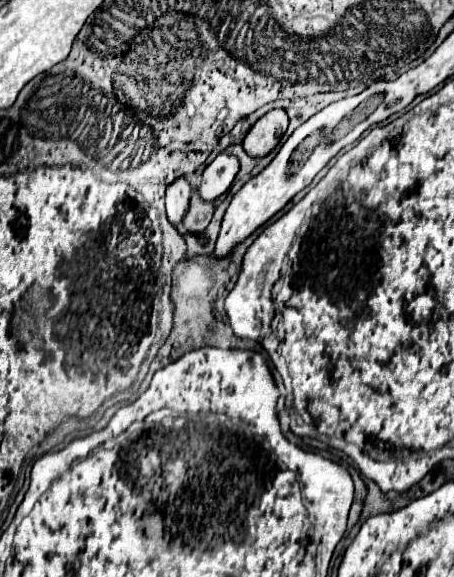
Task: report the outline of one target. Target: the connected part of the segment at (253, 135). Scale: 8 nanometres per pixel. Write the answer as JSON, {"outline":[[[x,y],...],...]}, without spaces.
{"outline":[[[271,109],[265,113],[245,135],[243,149],[251,157],[263,157],[267,155],[281,139],[281,135],[287,129],[287,113],[285,109]]]}

